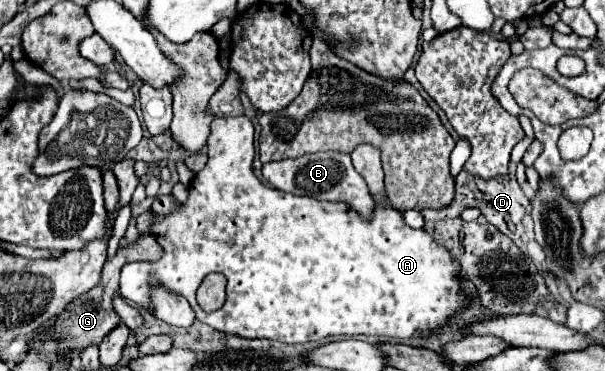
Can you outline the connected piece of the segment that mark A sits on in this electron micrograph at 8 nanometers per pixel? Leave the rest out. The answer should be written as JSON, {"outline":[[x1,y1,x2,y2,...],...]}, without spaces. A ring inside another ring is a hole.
{"outline":[[241,115,241,117,223,117,223,119,213,119,211,123,211,133,207,139,207,147,209,147,209,161,207,165,195,173,193,181,191,181,191,189,189,189,189,197,185,203,179,205,179,209,175,209,173,213,167,215,157,215,153,213,153,223,151,223,151,233,157,239,157,243,163,247,163,255,159,261,137,261,137,263,127,263,121,269,121,281,119,281,119,295,127,301,137,303,139,307,147,309,149,313,153,313,153,303,151,303,151,287,165,287,171,293,183,295,191,309,195,311,197,319,201,323,211,325,213,329,227,333,227,335,237,335,243,339,269,339,269,341,281,341,281,343,309,343,309,341,321,341,325,337,341,337,341,335,377,335,377,337,397,337,397,339,417,339,417,337,431,337,441,333,441,329,445,325,449,325,449,321,453,317,457,317,463,309,469,307,469,303,473,303,473,297,469,297,463,287,461,287,461,265,453,259,453,255,441,247,437,241,433,241,431,235,427,235,423,229,411,229,405,221,403,215,391,207,389,199,385,199,381,205,375,205,373,215,369,219,361,217,357,211,347,209,345,203,329,203,329,201,317,201,311,197,299,197,299,195,291,195,291,193,283,193,279,189,271,189,265,187,251,171,251,163,253,163,253,125,251,121],[209,273,221,273,227,279,227,299,225,305,213,313,205,313,197,301,195,301,195,293,197,287,201,285,201,281,205,279,205,275]]}

